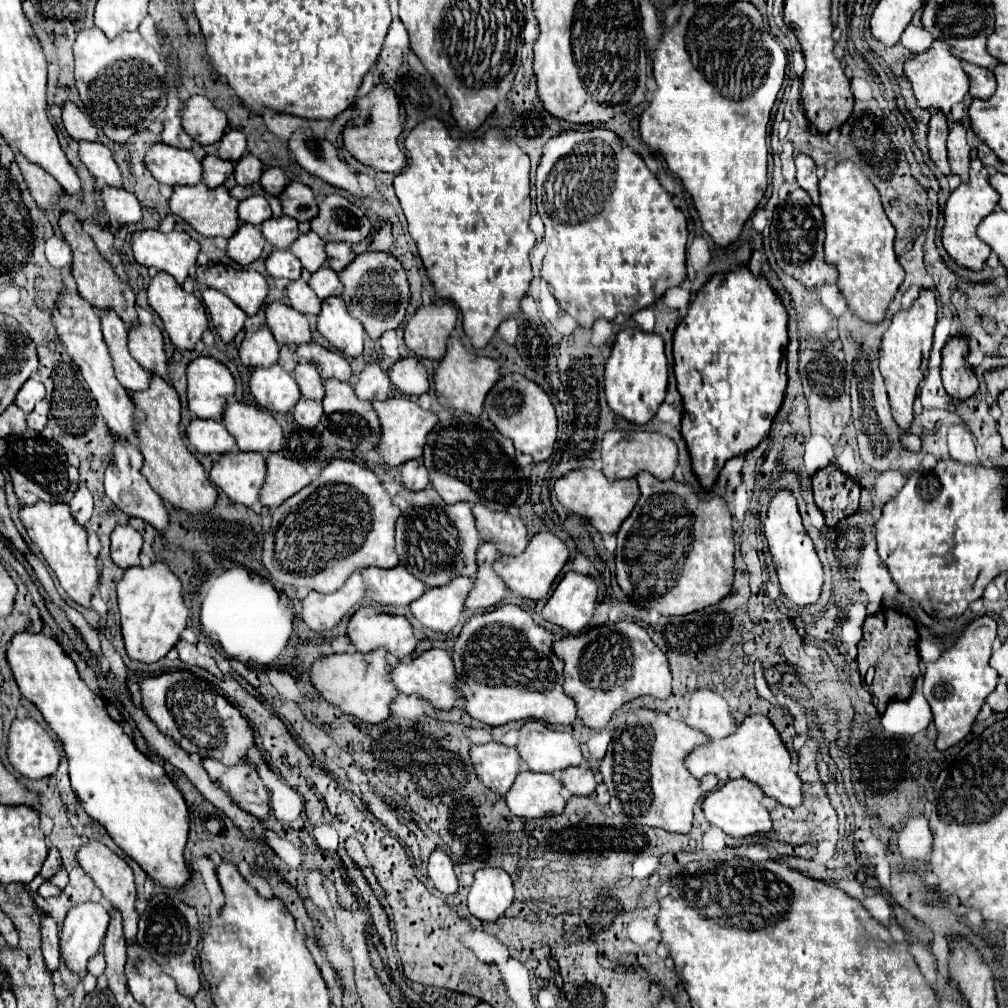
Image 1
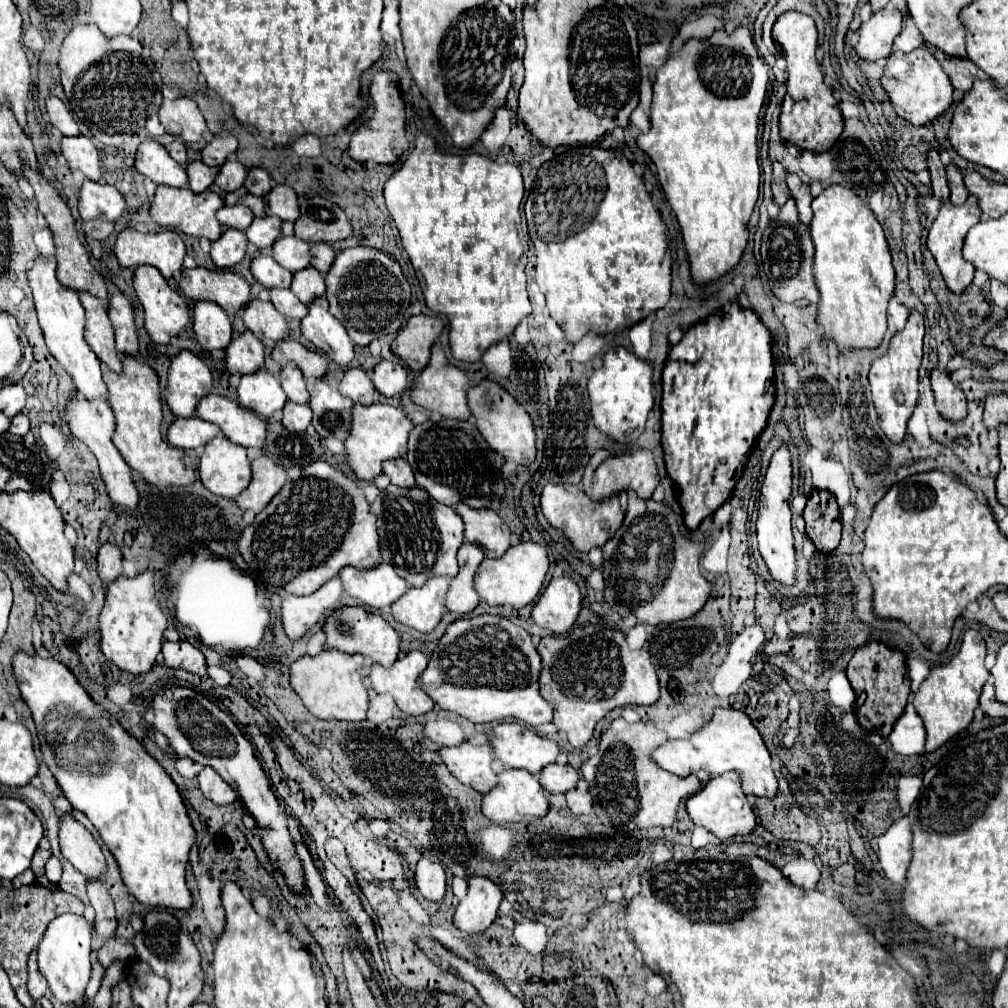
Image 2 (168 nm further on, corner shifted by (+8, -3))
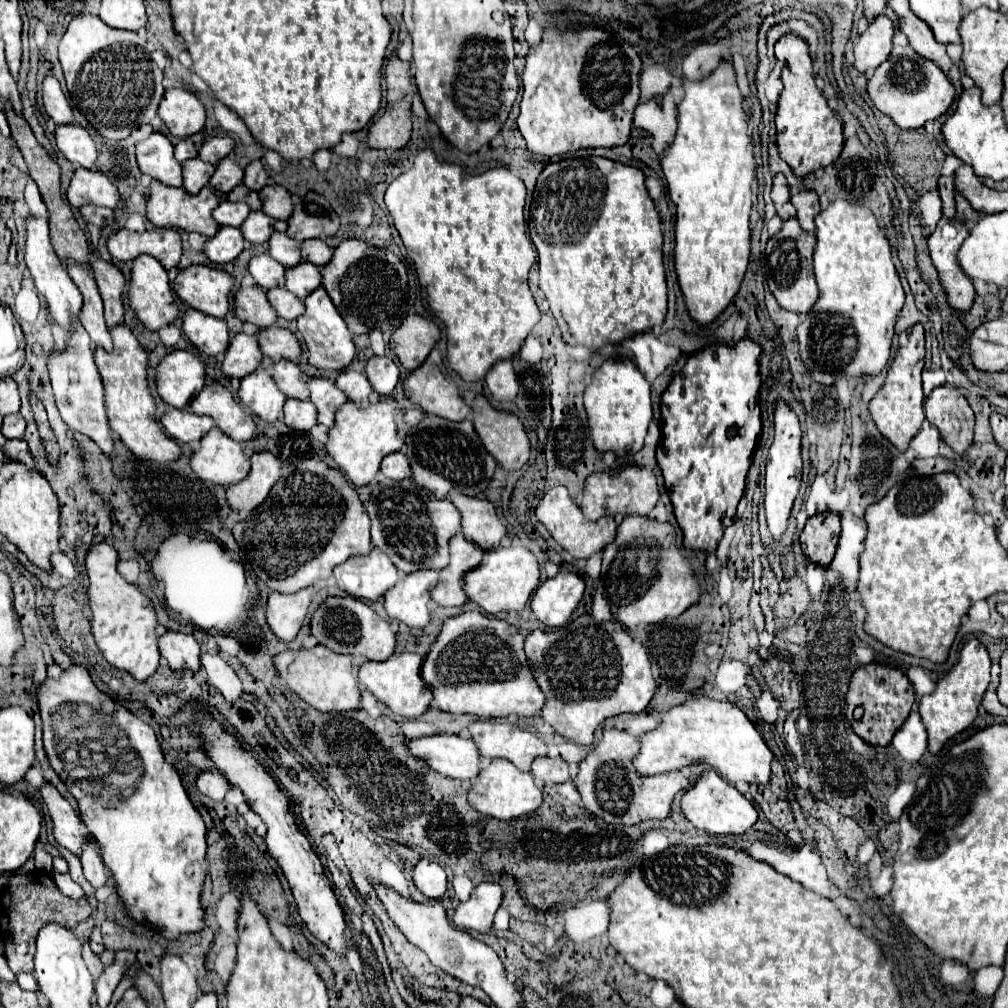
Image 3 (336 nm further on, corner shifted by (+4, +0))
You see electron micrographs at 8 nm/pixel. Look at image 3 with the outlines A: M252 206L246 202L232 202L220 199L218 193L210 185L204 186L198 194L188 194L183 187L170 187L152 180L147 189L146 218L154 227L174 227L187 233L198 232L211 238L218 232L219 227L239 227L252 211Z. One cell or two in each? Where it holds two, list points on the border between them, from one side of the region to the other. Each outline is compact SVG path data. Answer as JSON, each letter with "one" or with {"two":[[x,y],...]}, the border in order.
{"A":{"two":[[220,199],[211,210],[211,216],[219,226]]}}

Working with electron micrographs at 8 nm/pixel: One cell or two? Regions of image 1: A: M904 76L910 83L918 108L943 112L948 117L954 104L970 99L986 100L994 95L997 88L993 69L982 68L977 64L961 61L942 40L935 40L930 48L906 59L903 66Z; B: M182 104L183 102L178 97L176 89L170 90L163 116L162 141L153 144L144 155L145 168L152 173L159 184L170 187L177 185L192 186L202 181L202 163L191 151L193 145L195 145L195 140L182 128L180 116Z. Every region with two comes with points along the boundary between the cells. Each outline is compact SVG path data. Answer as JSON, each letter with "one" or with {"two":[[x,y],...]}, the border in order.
{"A":{"two":[[963,61],[962,68],[968,76],[969,82],[968,97]]},"B":{"two":[[161,142],[176,147],[190,150]]}}

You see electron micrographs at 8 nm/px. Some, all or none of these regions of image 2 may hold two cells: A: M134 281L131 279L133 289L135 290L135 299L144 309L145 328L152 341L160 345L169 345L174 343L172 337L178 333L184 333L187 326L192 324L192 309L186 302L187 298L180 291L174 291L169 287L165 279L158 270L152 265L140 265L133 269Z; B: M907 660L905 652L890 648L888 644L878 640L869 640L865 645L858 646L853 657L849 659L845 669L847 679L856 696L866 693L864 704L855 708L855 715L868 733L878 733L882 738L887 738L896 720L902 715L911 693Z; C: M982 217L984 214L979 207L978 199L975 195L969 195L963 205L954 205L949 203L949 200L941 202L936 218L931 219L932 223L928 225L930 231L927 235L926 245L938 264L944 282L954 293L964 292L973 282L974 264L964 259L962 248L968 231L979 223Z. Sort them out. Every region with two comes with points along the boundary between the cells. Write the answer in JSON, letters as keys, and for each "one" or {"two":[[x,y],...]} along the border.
{"A":"one","B":"one","C":"one"}

